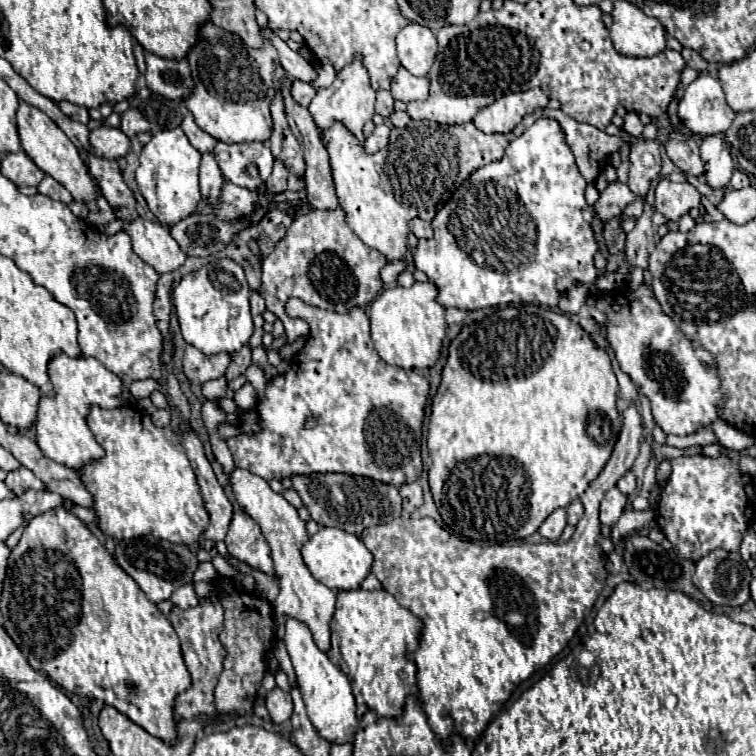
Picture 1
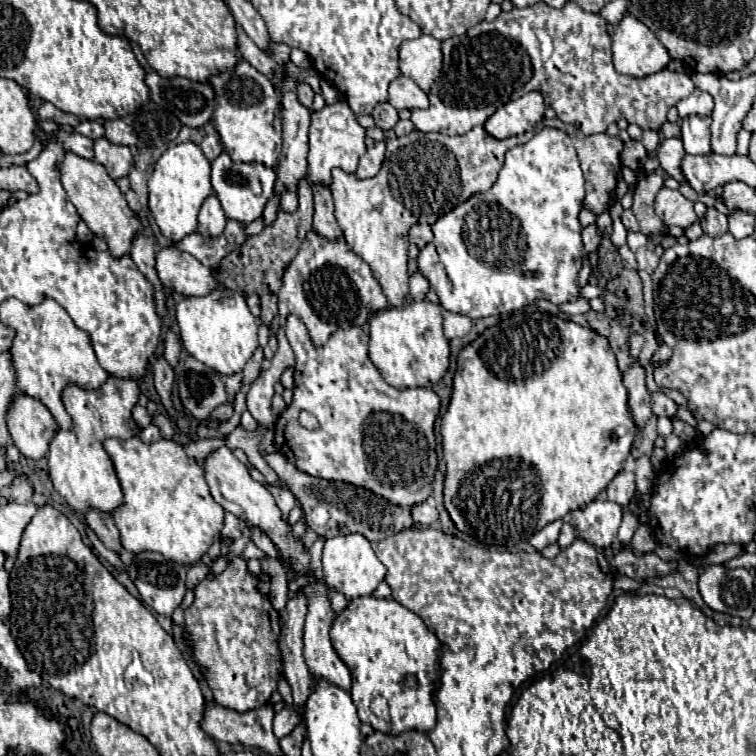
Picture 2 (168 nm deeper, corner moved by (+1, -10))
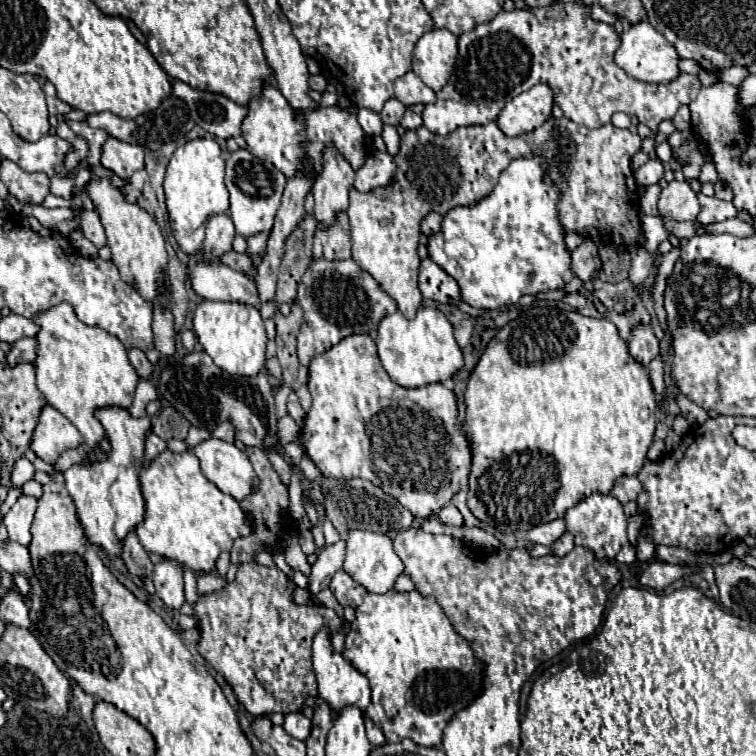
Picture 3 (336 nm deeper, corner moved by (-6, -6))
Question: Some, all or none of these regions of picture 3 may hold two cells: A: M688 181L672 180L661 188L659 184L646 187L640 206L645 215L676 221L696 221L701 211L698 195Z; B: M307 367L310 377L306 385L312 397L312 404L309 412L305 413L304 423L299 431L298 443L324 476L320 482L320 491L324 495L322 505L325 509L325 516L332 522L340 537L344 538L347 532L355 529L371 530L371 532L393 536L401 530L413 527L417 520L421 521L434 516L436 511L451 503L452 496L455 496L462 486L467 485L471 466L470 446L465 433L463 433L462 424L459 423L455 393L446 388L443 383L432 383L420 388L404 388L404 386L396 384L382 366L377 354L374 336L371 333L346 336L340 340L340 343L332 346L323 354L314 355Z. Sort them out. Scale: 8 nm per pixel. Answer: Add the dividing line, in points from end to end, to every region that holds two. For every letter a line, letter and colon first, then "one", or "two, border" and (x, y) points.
A: two, border (661, 188), (656, 199), (656, 208), (661, 216)
B: two, border (324, 477), (346, 479), (360, 477), (371, 481), (405, 507), (416, 520)

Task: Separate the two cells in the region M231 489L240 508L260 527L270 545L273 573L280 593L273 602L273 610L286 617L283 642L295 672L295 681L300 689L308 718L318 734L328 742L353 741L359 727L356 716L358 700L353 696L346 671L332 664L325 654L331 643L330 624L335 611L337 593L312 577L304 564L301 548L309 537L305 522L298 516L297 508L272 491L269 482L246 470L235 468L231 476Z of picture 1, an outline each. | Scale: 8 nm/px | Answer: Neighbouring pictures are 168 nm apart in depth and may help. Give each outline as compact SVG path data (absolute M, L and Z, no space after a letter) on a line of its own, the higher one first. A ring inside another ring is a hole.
M235 468L231 476L231 489L240 508L250 515L250 519L260 527L260 531L270 545L273 573L280 593L273 602L273 610L285 616L293 616L310 628L316 646L326 653L331 643L330 624L335 611L337 593L312 577L304 564L301 548L309 537L305 522L298 516L297 508L284 499L280 493L272 491L269 482L246 470Z
M286 617L283 642L294 668L295 681L306 705L308 718L318 734L331 743L353 741L353 735L359 727L356 716L358 700L353 696L346 671L332 664L328 656L316 646L310 628L298 618Z

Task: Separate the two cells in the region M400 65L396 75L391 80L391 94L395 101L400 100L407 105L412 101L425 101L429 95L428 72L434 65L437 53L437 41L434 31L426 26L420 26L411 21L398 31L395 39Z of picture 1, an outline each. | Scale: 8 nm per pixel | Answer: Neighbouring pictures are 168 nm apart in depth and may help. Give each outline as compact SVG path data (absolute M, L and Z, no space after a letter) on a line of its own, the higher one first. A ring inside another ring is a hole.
M411 21L398 31L395 45L400 65L413 76L427 77L438 50L434 31Z
M401 65L391 80L391 94L395 101L400 100L401 102L405 102L406 105L412 101L425 101L429 95L428 77L413 76L413 74L410 74L410 72Z

